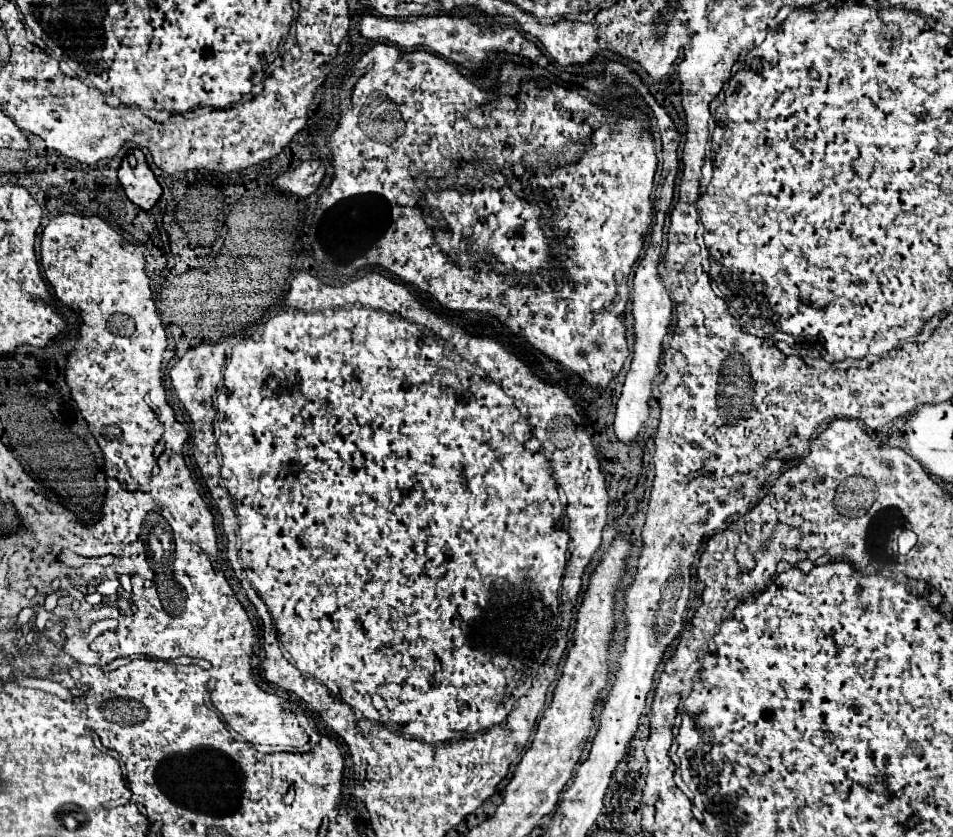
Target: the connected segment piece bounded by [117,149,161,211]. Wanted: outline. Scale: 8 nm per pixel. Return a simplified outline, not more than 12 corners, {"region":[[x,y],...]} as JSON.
{"region":[[141,149],[135,169],[121,161],[119,183],[125,195],[149,211],[159,201],[159,187]]}

